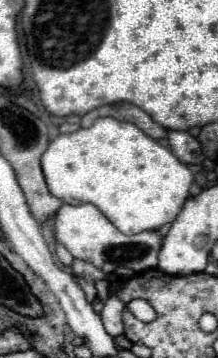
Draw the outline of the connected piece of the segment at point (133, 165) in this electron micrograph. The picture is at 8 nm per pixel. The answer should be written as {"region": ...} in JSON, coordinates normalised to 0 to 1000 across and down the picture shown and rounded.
{"region":[[[468,327],[440,332],[431,349],[394,360],[358,360],[312,377],[266,377],[193,433],[193,478],[220,528],[248,550],[321,573],[358,567],[440,573],[505,612],[505,623],[569,656],[716,645],[743,628],[789,623],[817,589],[835,589],[835,573],[872,539],[872,511],[890,500],[881,478],[844,455],[826,455],[771,411],[688,388],[615,344],[532,338],[514,327]]]}

